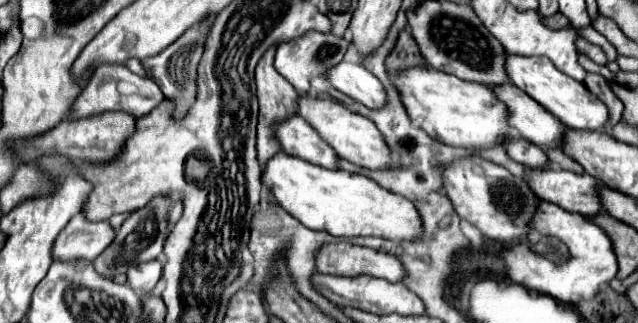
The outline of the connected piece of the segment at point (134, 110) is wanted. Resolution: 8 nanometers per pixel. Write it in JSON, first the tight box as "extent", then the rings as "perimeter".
{"extent":[72,65,164,119],"perimeter":[[[100,65],[96,73],[92,75],[86,89],[78,95],[78,99],[72,103],[72,119],[84,119],[92,115],[100,115],[106,111],[126,111],[134,117],[146,115],[148,111],[156,109],[164,101],[162,91],[152,83],[148,77],[134,75],[126,65]]]}

